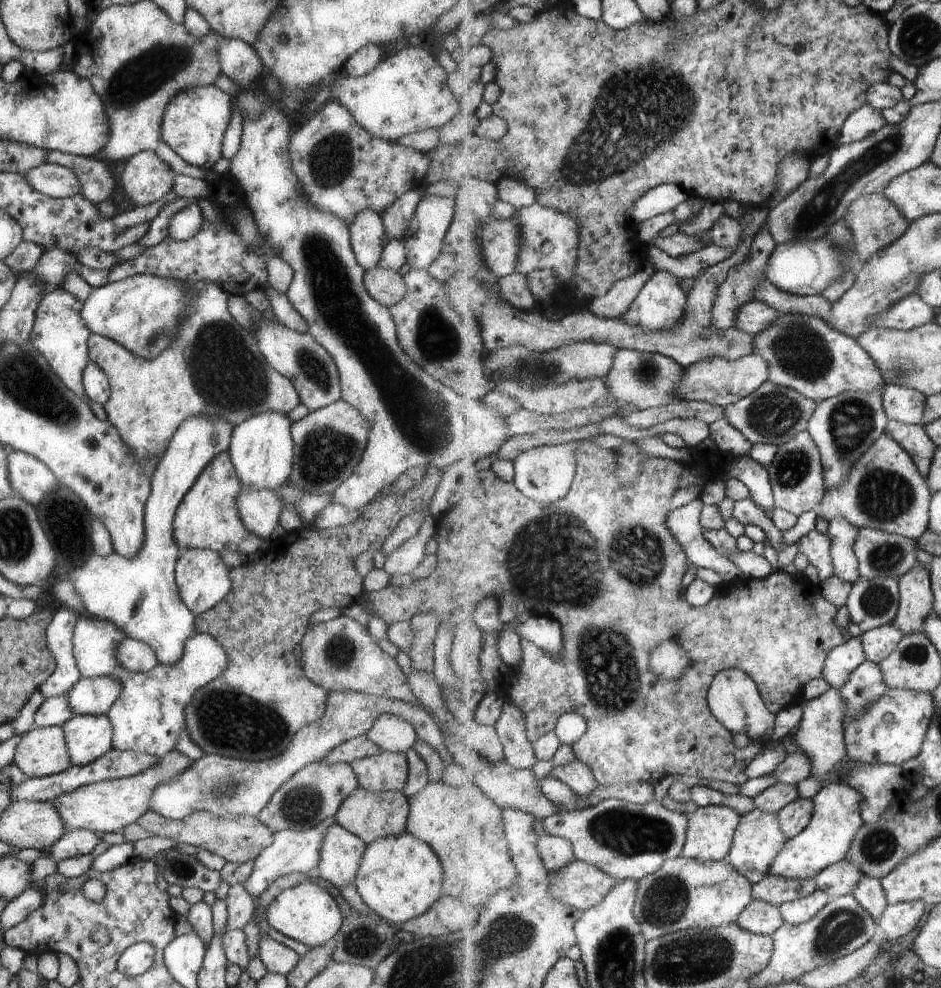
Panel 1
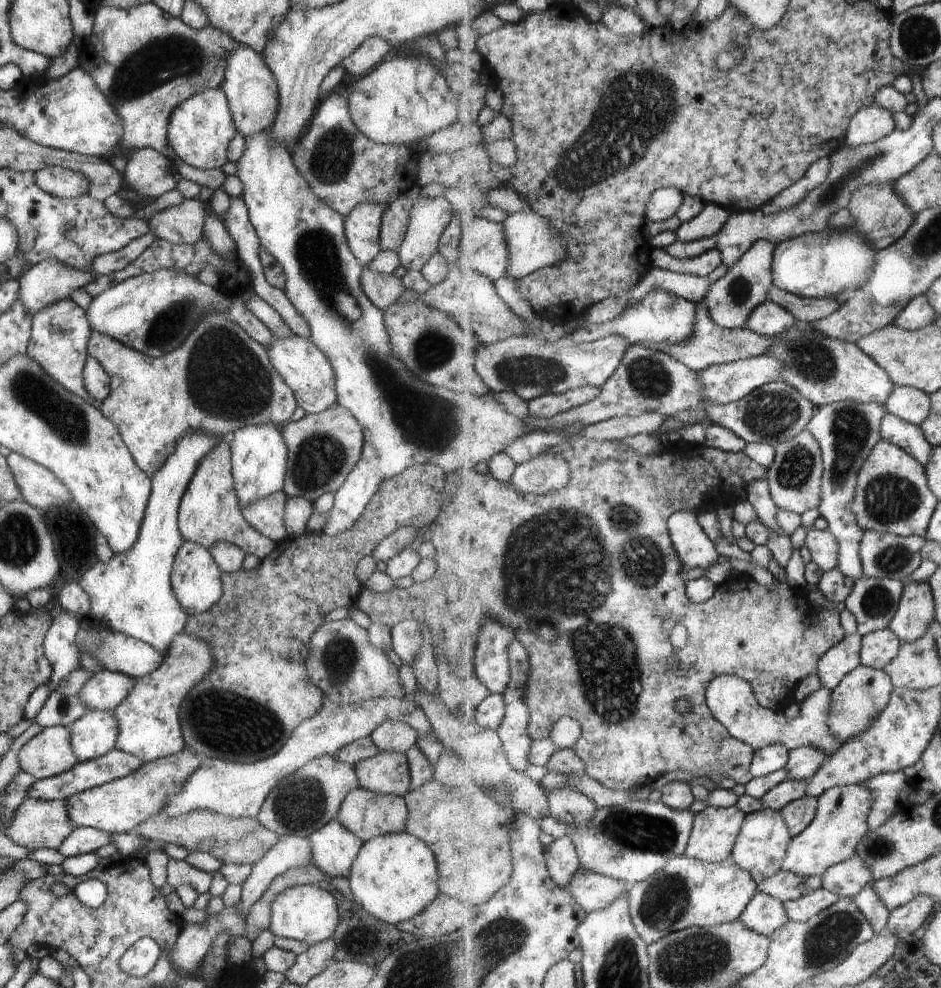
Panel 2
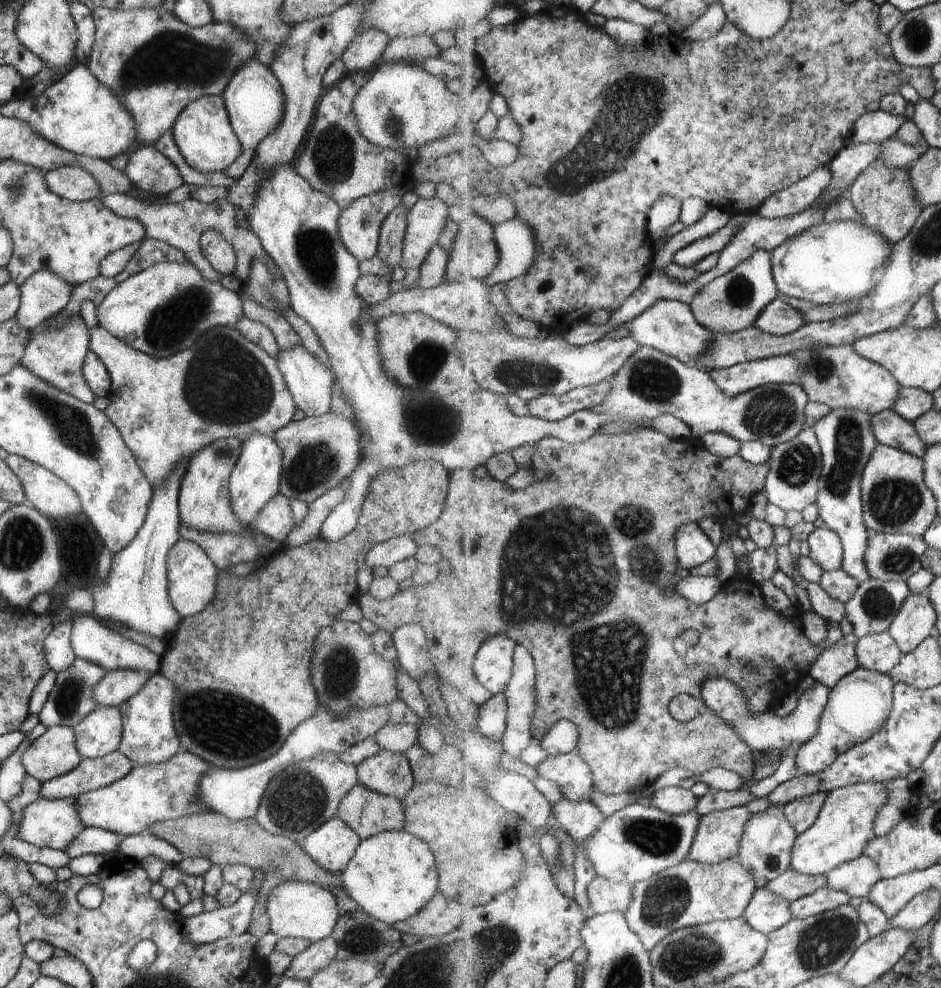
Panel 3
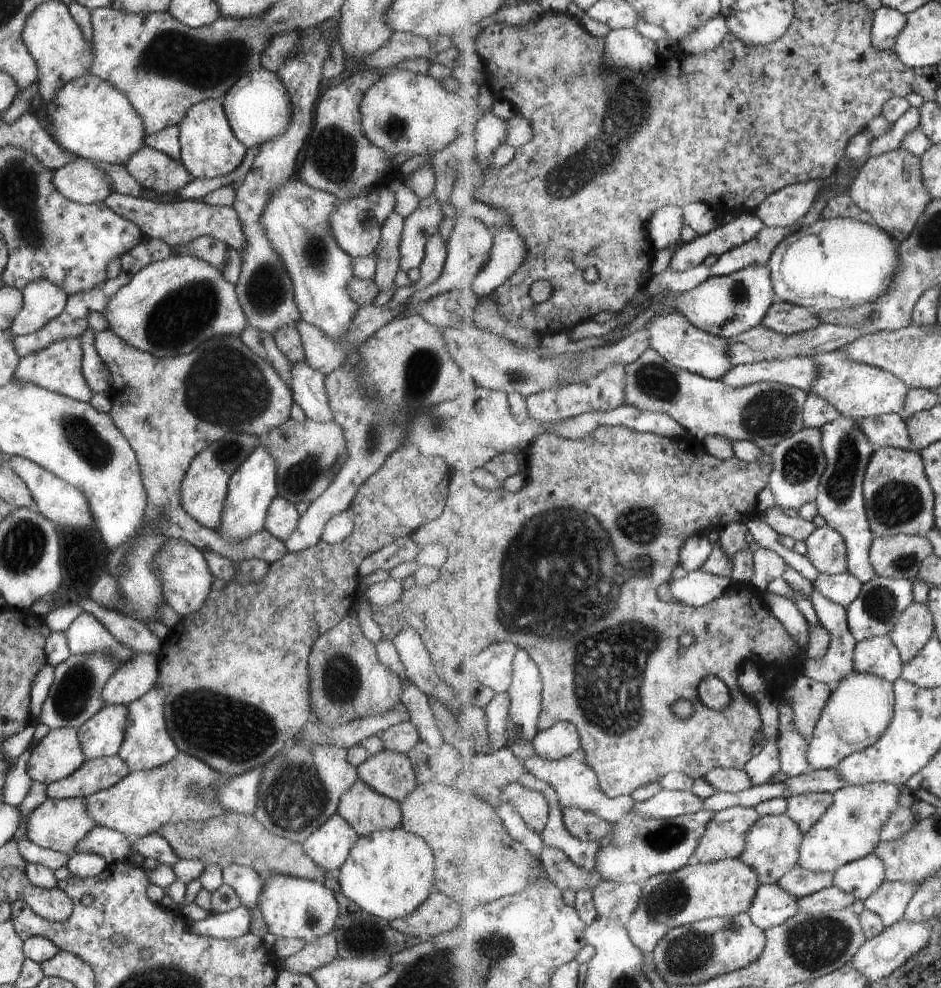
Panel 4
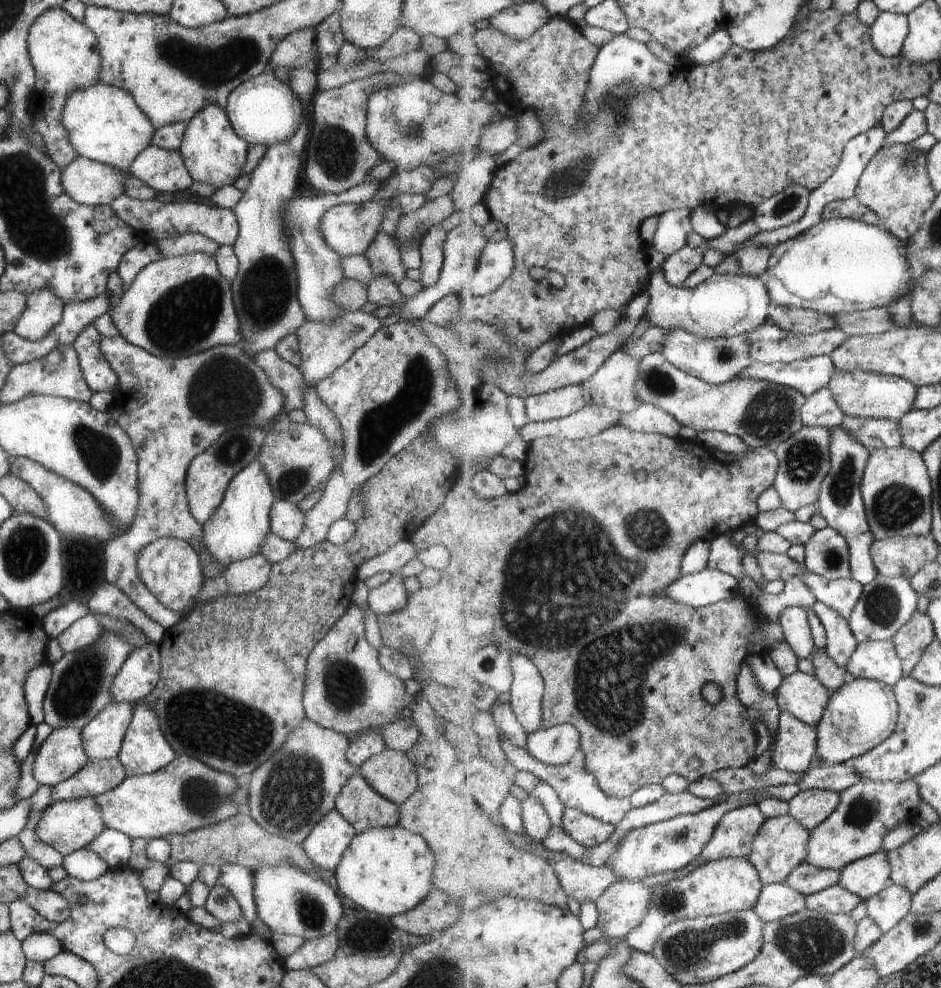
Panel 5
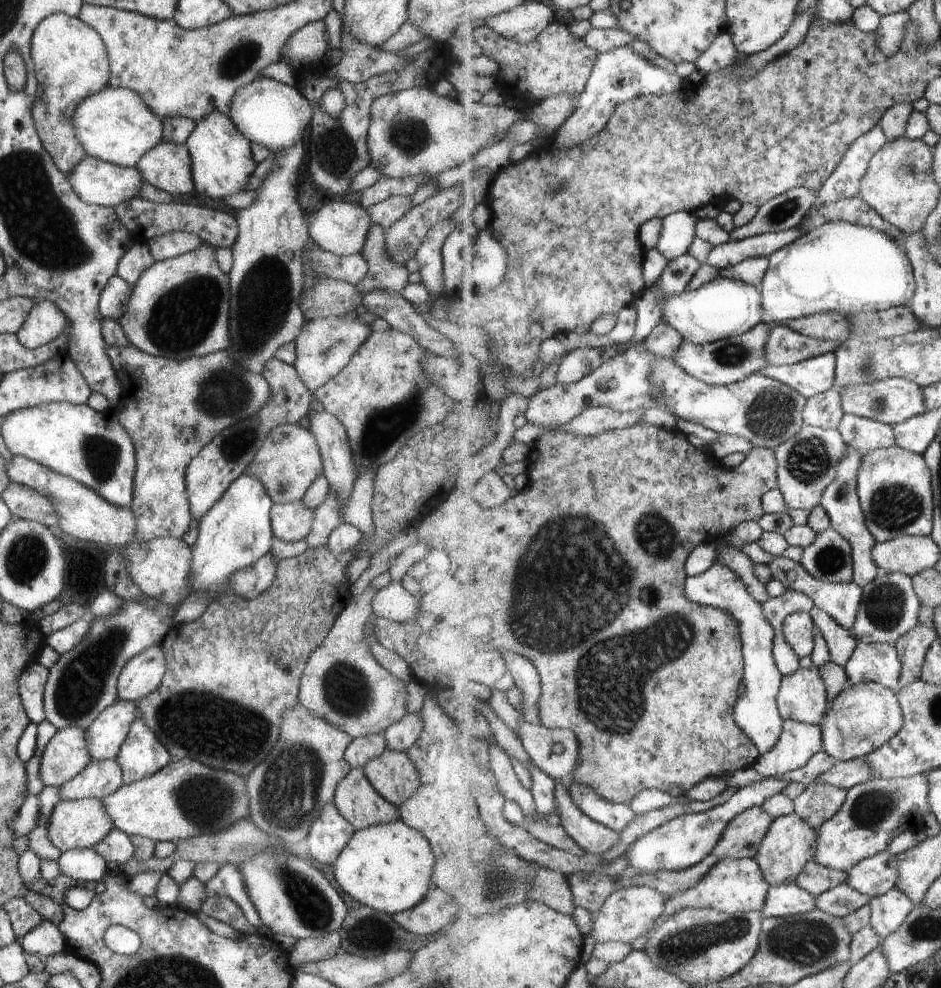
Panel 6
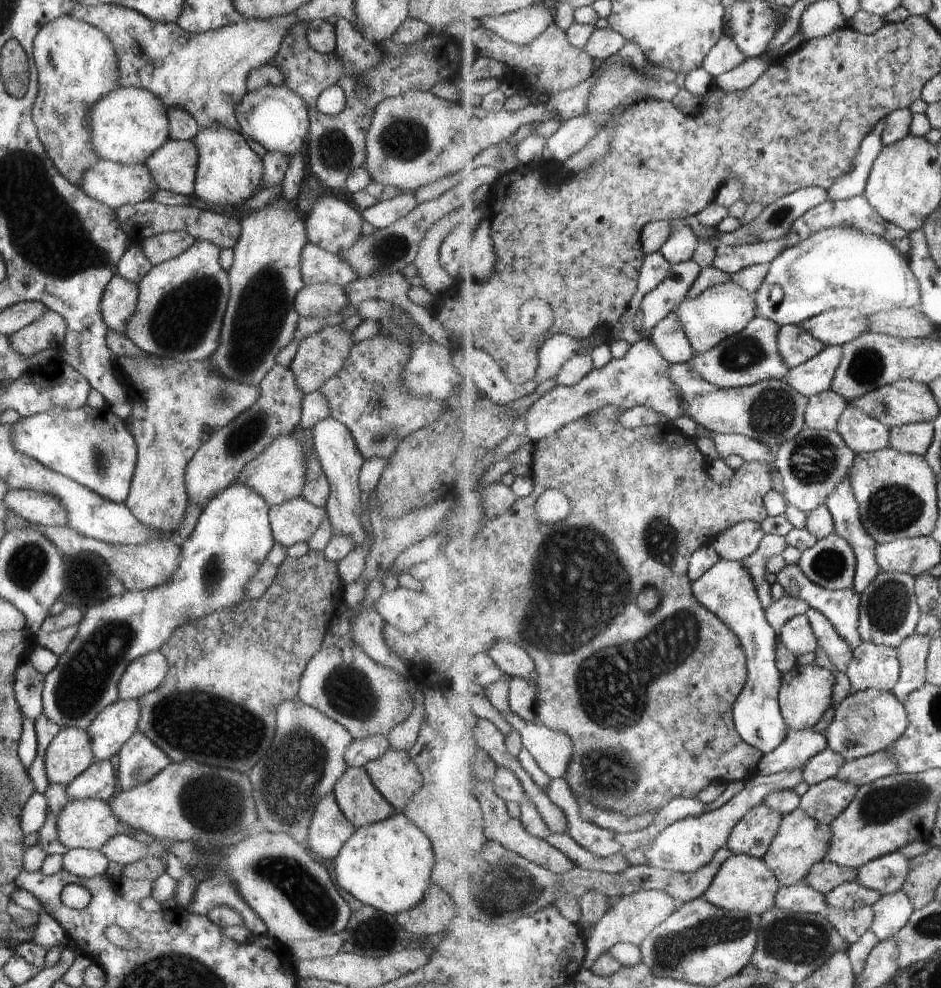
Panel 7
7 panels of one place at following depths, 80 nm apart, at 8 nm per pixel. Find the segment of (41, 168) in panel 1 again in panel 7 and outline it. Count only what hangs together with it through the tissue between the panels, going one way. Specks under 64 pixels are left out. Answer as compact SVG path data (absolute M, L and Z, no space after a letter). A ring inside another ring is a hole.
M99 159L96 163L85 169L80 179L81 190L93 200L107 205L112 209L127 203L136 203L150 199L159 189L144 164L126 165Z

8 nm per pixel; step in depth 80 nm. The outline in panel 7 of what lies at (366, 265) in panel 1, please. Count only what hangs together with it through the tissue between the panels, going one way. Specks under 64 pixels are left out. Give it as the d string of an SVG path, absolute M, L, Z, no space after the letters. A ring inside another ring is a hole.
M333 194L321 195L304 221L306 240L331 254L349 248L361 234L359 212Z

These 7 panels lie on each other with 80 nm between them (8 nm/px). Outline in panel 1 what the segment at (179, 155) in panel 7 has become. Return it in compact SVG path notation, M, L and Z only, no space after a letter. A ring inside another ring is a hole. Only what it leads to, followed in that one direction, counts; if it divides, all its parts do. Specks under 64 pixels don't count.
M145 150L133 154L131 158L126 160L125 168L123 168L119 178L119 186L135 207L147 206L171 191L173 176L176 174L171 171L167 164L163 164L155 153Z

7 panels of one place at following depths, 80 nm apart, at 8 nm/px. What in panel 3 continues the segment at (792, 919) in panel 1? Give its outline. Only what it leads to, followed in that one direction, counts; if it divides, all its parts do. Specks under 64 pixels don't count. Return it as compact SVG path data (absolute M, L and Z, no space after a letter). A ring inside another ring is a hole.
M823 887L812 895L804 896L799 900L792 901L794 917L806 919L807 917L827 912L831 909L849 905L852 896L846 892L833 890L831 887Z

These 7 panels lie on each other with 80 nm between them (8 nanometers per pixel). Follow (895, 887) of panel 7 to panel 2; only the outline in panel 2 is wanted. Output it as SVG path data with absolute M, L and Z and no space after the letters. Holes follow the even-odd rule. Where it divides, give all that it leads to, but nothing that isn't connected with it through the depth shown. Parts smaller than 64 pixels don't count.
M859 855L846 860L841 864L832 866L824 875L822 875L822 877L824 880L823 887L831 892L837 893L841 898L854 898L865 887L873 884L875 881L873 869Z

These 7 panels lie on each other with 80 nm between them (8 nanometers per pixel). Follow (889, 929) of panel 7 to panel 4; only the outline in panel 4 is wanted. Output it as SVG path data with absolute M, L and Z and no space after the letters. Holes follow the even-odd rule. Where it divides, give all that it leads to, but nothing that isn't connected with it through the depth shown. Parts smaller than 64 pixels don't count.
M885 881L865 901L867 910L877 913L887 927L904 920L908 904L912 902L919 885L903 881Z

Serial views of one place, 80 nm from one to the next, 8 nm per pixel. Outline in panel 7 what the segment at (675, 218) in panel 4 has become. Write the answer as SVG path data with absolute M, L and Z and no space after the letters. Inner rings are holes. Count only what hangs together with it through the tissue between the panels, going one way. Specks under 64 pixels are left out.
M686 218L673 219L671 222L672 233L661 252L674 265L691 260L700 240L693 233L693 229L686 224Z

